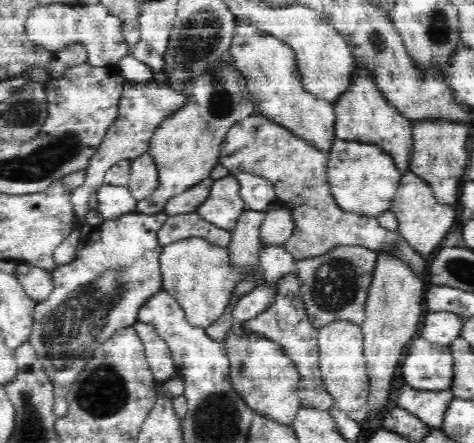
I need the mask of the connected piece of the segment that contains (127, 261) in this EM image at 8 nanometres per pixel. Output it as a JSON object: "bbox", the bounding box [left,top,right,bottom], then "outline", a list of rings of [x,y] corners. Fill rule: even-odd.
{"bbox":[28,212,175,418],"outline":[[[133,212],[127,213],[126,215],[123,215],[122,218],[117,220],[107,220],[101,223],[97,228],[93,228],[93,230],[88,234],[88,238],[83,241],[84,246],[81,252],[79,252],[78,258],[76,258],[70,264],[65,264],[63,266],[59,265],[52,271],[53,288],[51,296],[49,296],[44,302],[41,302],[41,304],[36,304],[34,310],[34,324],[28,341],[37,351],[37,356],[39,356],[39,360],[42,361],[44,371],[50,377],[49,379],[51,379],[51,383],[53,383],[55,402],[52,411],[55,413],[55,416],[58,416],[58,418],[63,418],[68,413],[68,400],[66,397],[68,390],[71,388],[73,381],[79,377],[80,373],[84,370],[88,360],[92,357],[92,352],[95,350],[95,347],[97,345],[103,344],[104,340],[107,340],[110,336],[113,336],[116,331],[118,331],[120,328],[126,327],[127,325],[133,325],[137,335],[141,338],[141,341],[143,342],[145,359],[148,363],[148,369],[151,370],[155,380],[158,382],[164,382],[167,379],[170,379],[173,374],[175,374],[175,362],[173,360],[169,345],[158,335],[153,324],[145,324],[144,322],[138,321],[139,310],[141,310],[141,308],[151,299],[151,296],[157,295],[160,291],[163,290],[163,279],[159,260],[162,256],[164,247],[159,243],[158,233],[159,230],[163,227],[163,224],[166,223],[167,217],[167,213],[165,212],[158,212],[153,214]]]}

